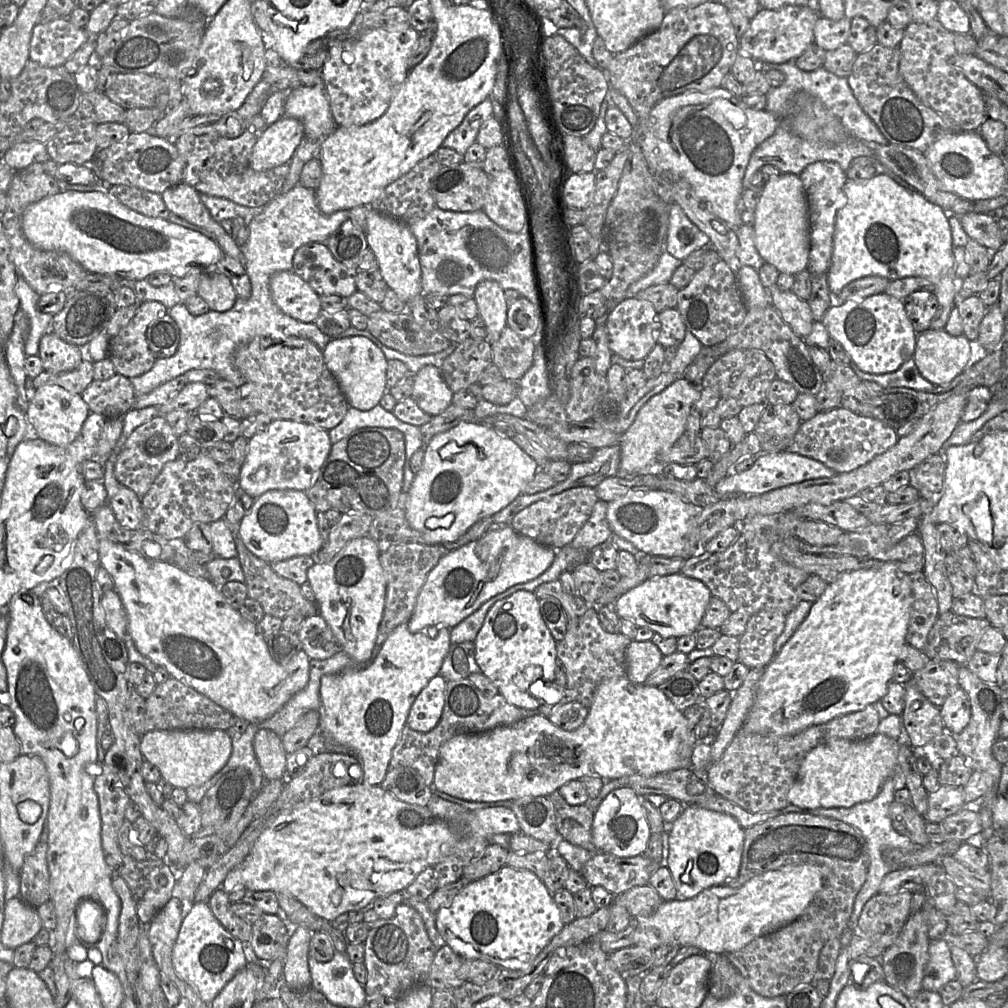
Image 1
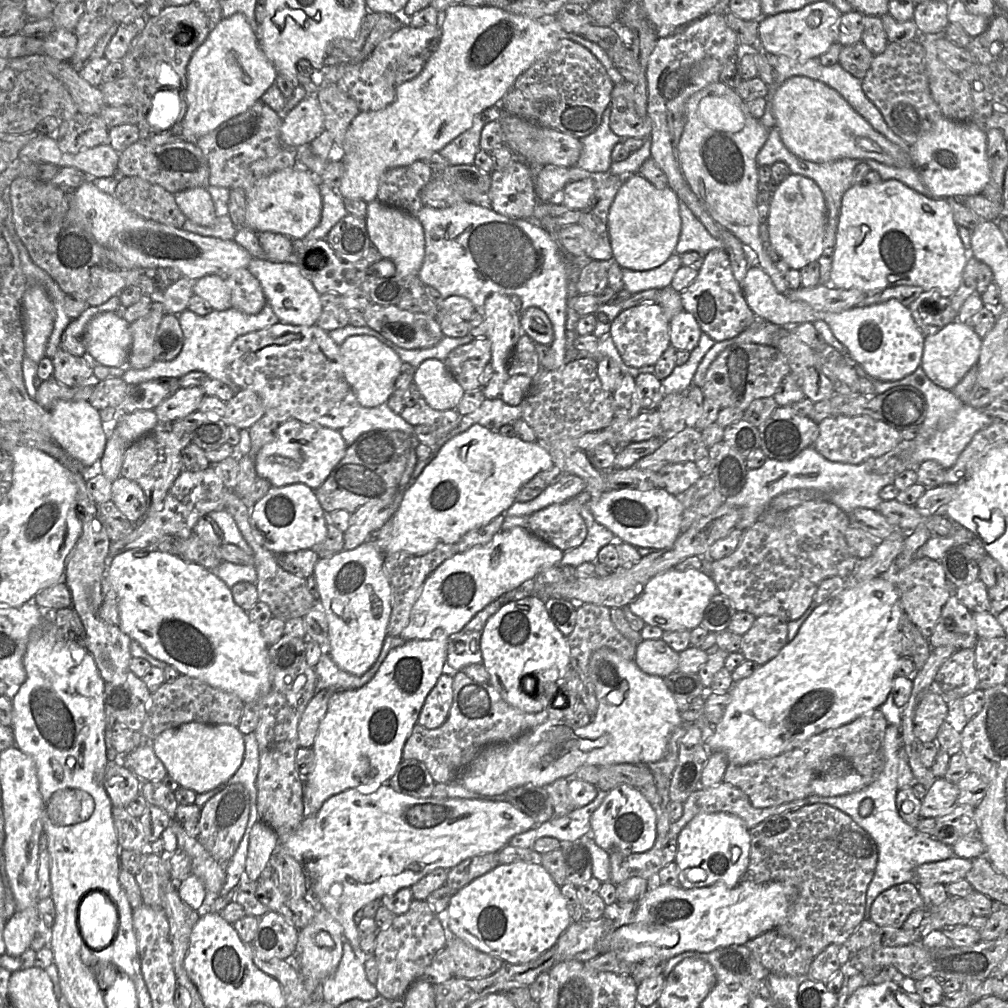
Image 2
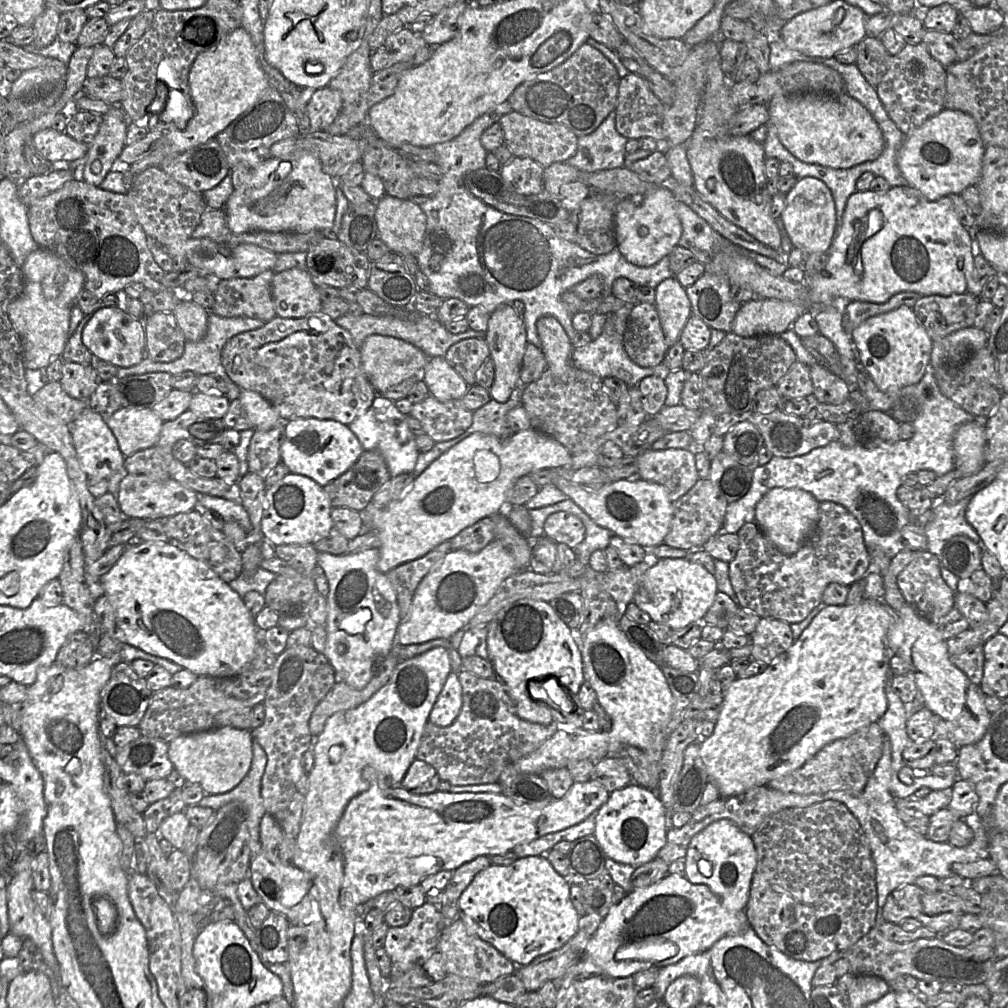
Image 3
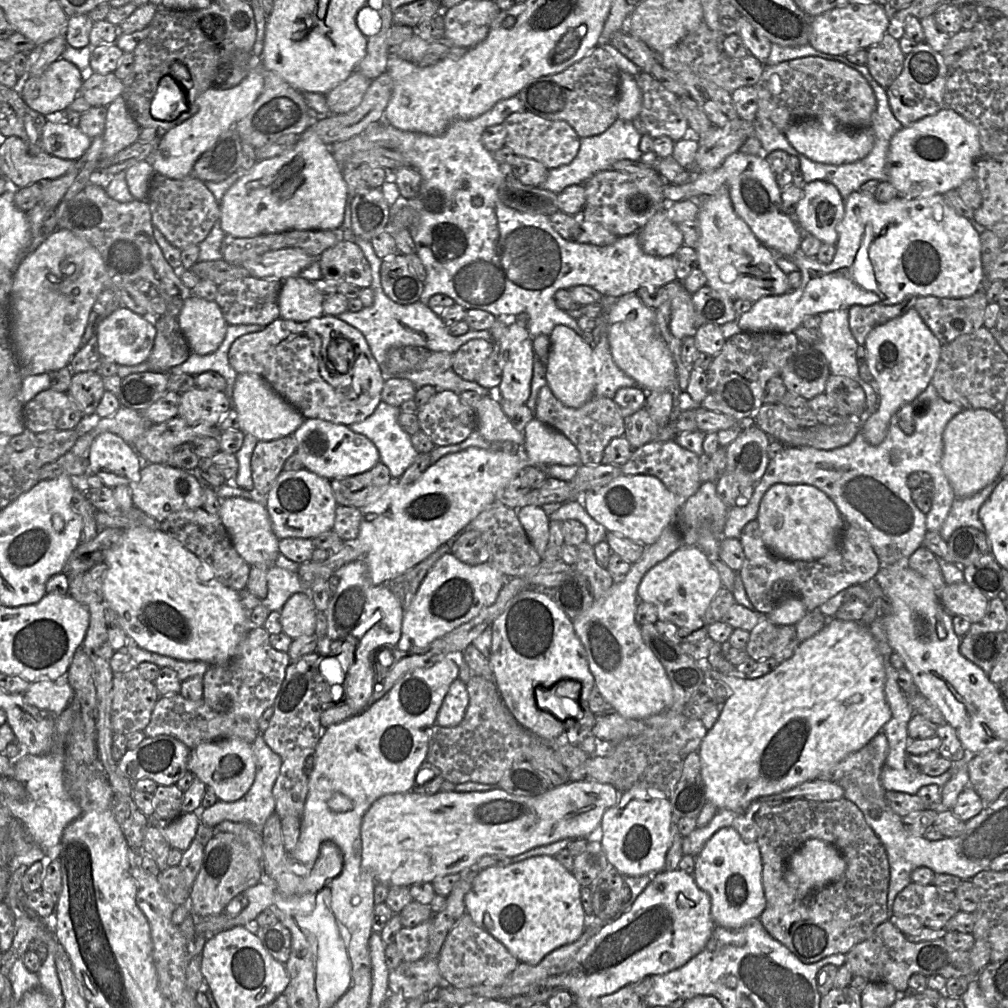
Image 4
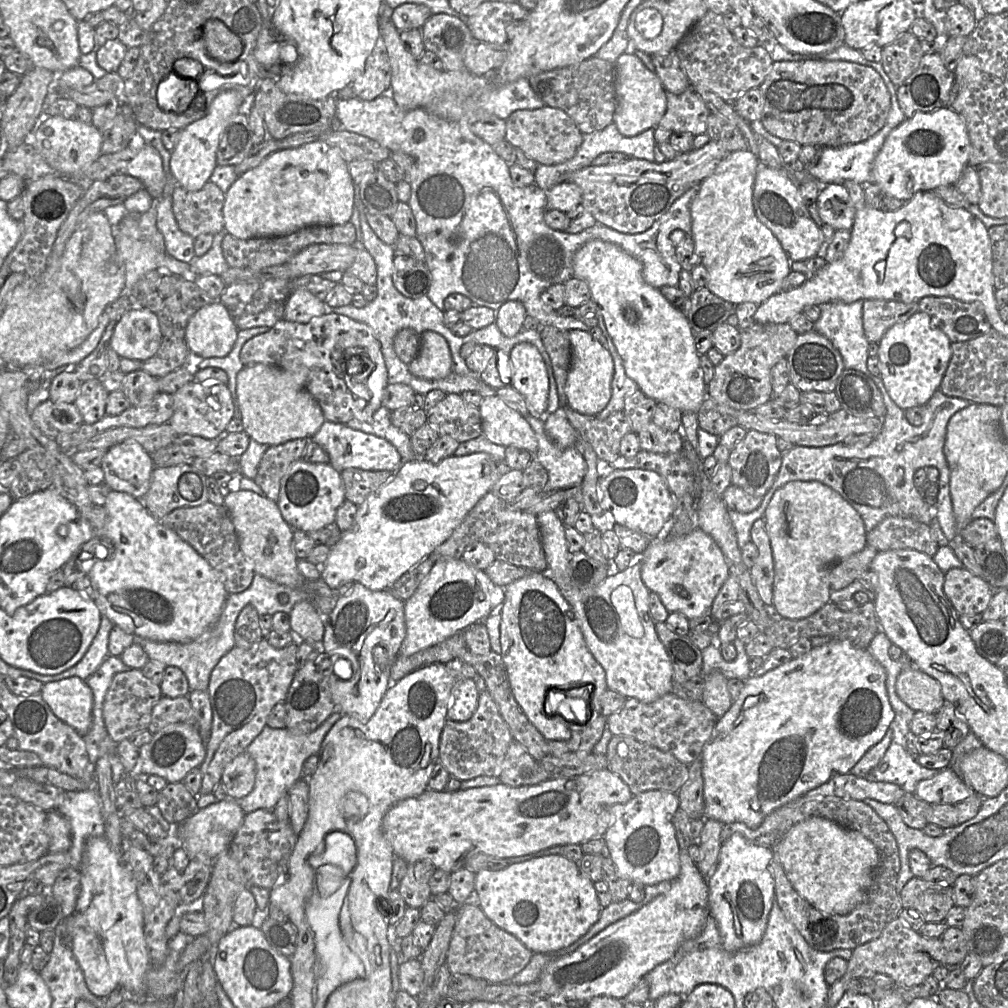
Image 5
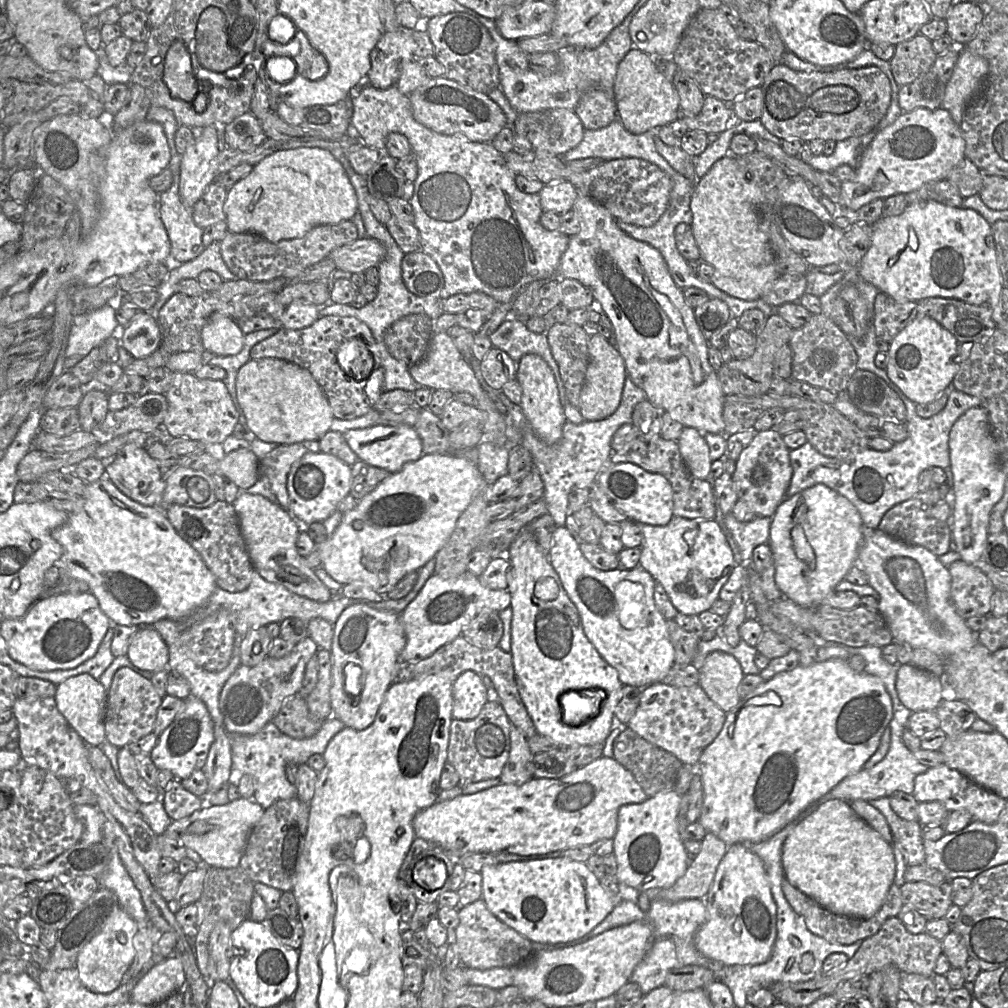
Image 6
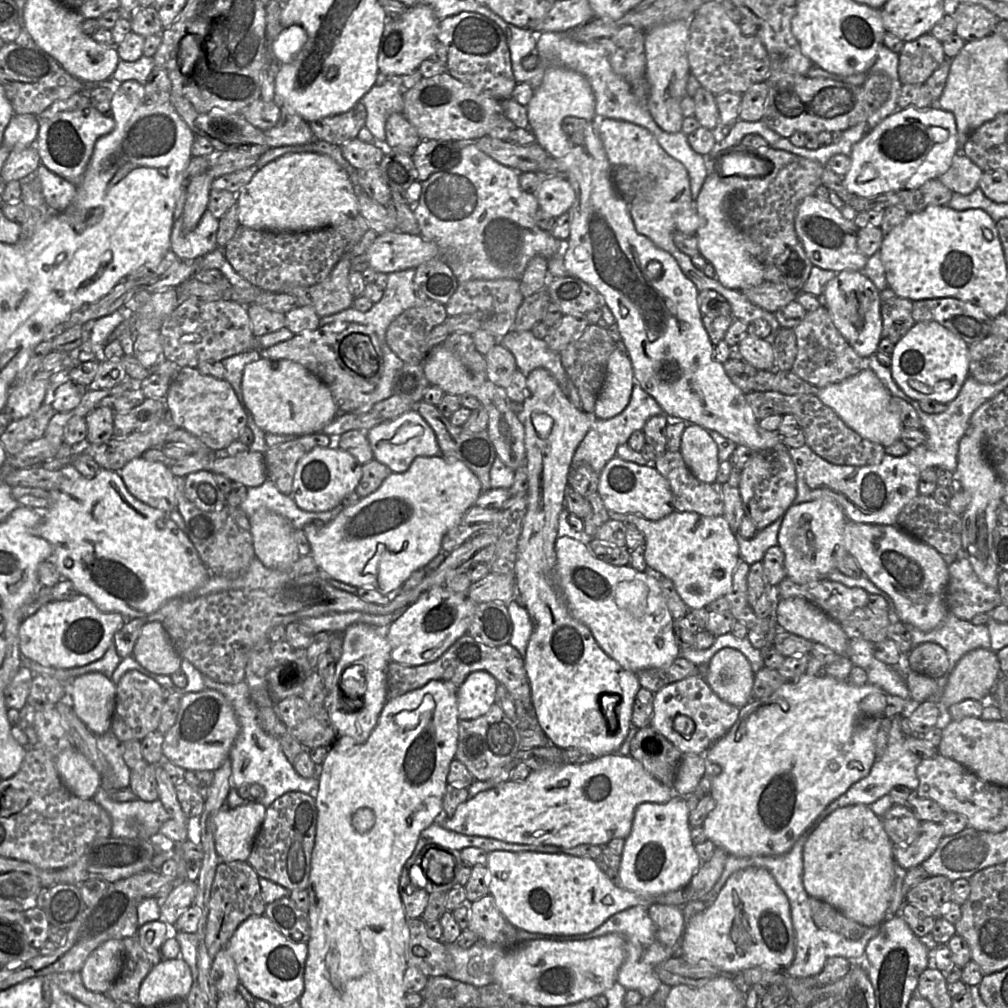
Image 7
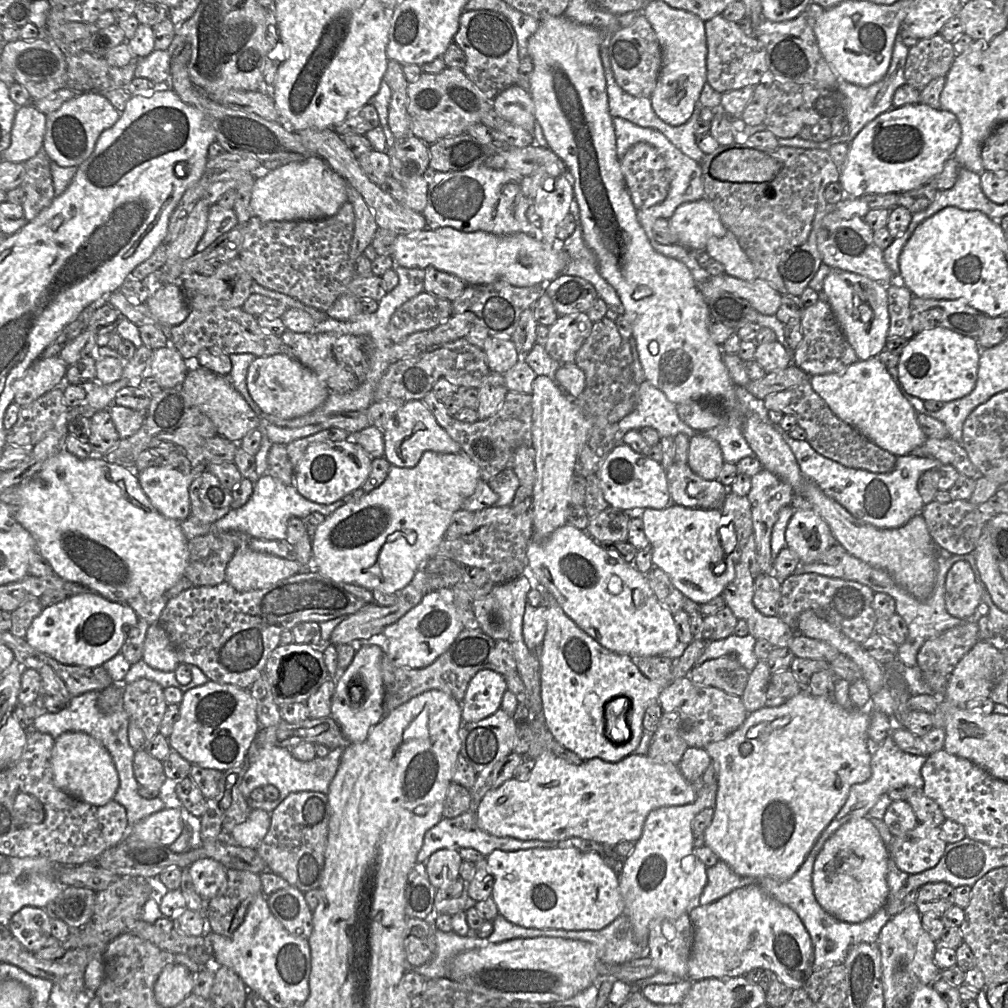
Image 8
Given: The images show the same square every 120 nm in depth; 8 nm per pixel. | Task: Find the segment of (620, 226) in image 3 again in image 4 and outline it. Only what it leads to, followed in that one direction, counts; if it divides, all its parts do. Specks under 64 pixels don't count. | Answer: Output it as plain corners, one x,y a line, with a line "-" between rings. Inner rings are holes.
666,208
654,214
637,232
642,250
656,257
673,256
683,245
683,234
666,215

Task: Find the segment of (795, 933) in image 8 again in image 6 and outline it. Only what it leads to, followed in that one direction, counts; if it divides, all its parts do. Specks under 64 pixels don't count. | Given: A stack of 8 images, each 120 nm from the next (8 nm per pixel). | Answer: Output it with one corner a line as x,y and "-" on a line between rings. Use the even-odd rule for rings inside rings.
744,843
728,845
707,897
707,919
695,934
696,949
710,961
724,965
766,962
777,937
777,908
762,859

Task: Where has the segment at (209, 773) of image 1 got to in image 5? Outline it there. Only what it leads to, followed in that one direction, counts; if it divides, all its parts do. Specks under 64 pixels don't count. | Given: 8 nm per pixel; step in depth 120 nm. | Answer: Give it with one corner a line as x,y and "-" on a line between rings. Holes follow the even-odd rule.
243,752
225,766
221,782
229,797
242,798
252,791
255,775
256,767
253,758
247,752

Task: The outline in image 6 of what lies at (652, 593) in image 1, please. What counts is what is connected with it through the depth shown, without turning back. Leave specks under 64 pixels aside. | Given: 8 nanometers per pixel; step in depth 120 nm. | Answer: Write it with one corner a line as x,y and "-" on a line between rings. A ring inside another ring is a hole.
673,517
665,526
644,523
638,525
643,533
639,567
648,572
657,584
664,587
679,613
692,616
710,610
736,566
733,552
719,523
715,519

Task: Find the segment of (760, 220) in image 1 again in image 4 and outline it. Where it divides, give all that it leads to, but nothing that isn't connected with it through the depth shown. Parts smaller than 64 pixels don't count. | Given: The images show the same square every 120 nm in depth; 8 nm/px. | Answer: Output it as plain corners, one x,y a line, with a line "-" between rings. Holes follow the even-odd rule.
812,181
802,185
803,195
799,200
794,220
804,234
811,234
823,244
835,245
838,240
837,227
844,217
845,200
838,189
826,181

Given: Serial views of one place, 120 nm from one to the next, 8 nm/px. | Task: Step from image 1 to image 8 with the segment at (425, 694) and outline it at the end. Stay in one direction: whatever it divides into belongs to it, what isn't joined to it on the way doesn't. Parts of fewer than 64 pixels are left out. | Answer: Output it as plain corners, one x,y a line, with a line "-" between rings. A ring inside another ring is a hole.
493,670
478,671
470,680
461,702
464,723
480,721
501,708
507,690
505,677

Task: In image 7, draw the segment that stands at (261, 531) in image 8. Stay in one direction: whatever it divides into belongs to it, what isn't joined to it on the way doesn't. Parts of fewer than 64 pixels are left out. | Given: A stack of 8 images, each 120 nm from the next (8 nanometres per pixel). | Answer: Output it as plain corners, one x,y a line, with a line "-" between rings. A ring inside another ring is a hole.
266,479
260,486
247,487
245,499
239,508
248,518
260,509
272,511
286,518
294,529
302,529
315,519
327,524
344,509
343,505
339,504
326,512
304,511
297,506
291,495
281,493
270,479

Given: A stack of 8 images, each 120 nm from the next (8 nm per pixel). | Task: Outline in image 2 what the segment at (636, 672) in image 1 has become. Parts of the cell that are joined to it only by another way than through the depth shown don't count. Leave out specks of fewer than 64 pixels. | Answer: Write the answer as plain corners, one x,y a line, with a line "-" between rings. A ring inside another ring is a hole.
643,640
636,646
634,662
648,675
666,677
678,669
679,653
663,640

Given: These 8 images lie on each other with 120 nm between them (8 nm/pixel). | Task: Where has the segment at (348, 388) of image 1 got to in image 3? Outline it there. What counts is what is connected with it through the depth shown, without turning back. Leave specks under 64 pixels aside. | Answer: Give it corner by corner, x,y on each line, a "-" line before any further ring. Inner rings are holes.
378,334
368,336
360,347
361,360
367,378
377,394
387,391
405,379
420,376
430,357
406,341

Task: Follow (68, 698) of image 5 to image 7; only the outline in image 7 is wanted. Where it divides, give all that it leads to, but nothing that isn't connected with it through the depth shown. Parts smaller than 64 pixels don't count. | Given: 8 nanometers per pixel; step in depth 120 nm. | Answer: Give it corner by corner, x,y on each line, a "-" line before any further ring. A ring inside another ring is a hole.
99,672
76,676
66,685
75,714
96,736
110,730
115,693
116,684

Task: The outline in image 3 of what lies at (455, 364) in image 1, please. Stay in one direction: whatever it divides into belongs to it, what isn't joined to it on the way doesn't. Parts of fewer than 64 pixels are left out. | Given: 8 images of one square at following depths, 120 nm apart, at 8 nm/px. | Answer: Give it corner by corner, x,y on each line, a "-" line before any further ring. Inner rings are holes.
483,338
460,341
449,348
445,360
471,387
476,385
477,376
490,358
488,343

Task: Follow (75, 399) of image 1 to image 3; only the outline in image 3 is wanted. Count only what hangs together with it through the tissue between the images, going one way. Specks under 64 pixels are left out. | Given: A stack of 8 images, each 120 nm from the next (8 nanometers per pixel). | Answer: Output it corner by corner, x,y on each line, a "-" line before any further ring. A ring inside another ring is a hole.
87,407
68,424
73,444
82,470
88,478
108,479
112,474
124,469
125,456
117,439
106,423
106,416

